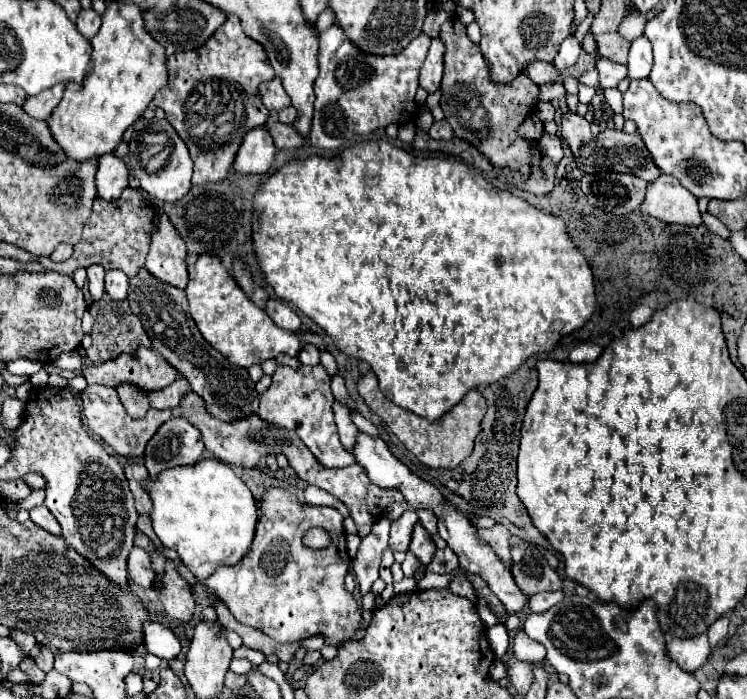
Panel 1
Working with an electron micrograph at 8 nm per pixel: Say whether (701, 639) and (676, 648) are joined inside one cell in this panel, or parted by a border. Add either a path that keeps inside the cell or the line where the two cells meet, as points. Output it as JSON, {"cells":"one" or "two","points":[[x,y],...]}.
{"cells":"one","points":[[692,650]]}

